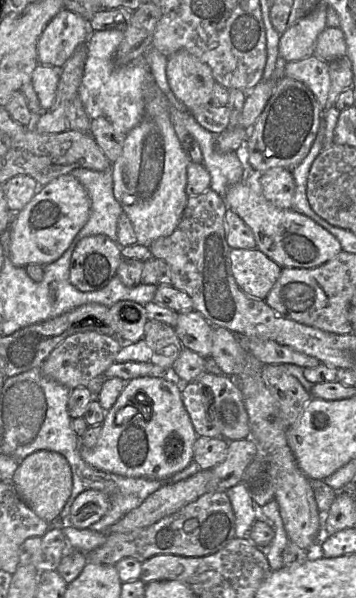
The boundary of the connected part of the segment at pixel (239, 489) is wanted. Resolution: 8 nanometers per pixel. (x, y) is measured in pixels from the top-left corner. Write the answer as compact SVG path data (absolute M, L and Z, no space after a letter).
M240 482L225 492L229 497L235 516L235 536L249 540L249 530L256 520L250 490Z

